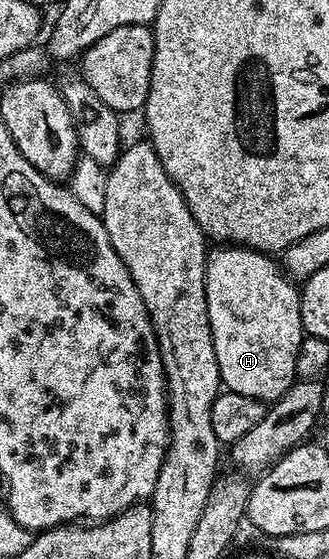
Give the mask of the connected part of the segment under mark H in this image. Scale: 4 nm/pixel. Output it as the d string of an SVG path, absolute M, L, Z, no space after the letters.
M223 243L208 252L205 295L213 347L217 351L220 382L232 393L249 395L264 403L278 401L297 380L297 347L301 347L305 336L299 306L300 290L296 282L285 275L274 256L261 253L257 249L246 249L243 245Z

